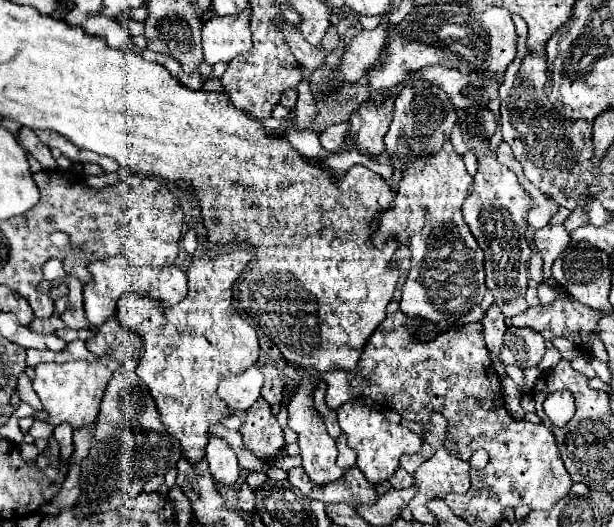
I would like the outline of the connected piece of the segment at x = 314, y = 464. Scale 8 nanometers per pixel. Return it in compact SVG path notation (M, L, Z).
M302 378L300 386L296 390L296 394L292 394L290 402L288 402L288 426L298 434L298 446L300 446L300 456L302 456L302 468L306 470L306 474L310 476L310 480L314 484L328 484L328 482L336 482L344 476L344 470L336 466L336 442L330 438L330 434L326 432L326 426L318 414L318 410L314 408L314 380L312 378Z

